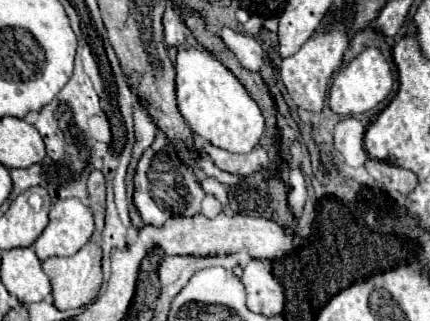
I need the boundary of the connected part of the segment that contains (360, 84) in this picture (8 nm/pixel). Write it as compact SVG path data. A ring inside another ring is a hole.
M367 48L350 64L346 64L342 74L334 76L334 82L332 82L330 94L328 94L328 106L332 108L332 112L336 112L340 116L364 114L364 112L376 108L382 100L386 100L386 96L392 90L392 84L394 84L394 78L392 78L386 58L377 48Z

